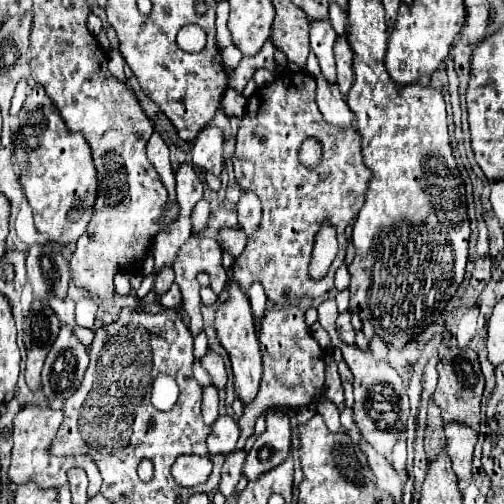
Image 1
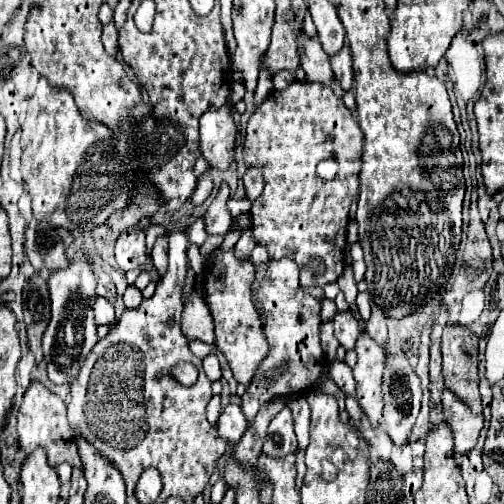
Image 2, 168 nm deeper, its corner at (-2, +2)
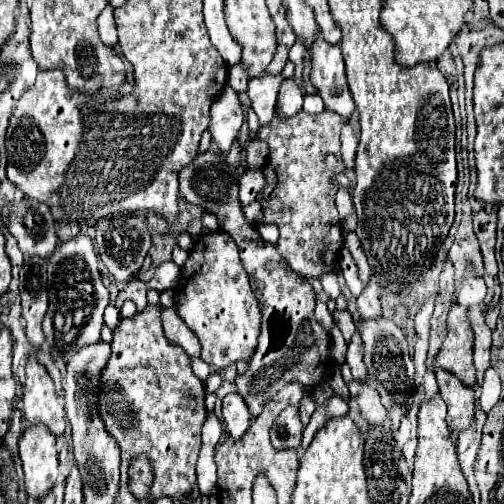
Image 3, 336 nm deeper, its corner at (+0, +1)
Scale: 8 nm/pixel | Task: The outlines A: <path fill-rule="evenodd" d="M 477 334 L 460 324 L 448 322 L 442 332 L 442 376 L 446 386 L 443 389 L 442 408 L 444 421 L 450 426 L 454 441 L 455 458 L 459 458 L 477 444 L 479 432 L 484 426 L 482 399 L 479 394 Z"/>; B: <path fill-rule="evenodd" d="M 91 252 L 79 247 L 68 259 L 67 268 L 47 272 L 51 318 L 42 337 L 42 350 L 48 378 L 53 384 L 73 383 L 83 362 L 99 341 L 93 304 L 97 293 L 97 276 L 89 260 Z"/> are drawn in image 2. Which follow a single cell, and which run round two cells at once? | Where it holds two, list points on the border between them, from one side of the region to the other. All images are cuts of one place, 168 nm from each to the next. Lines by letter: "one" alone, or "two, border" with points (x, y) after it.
A: two, border (446, 388), (450, 389), (474, 412), (481, 413)
B: one

